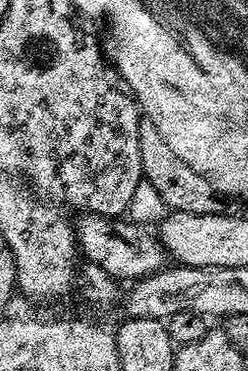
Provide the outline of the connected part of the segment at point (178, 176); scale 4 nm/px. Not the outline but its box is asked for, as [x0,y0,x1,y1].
[139,121,227,215]

